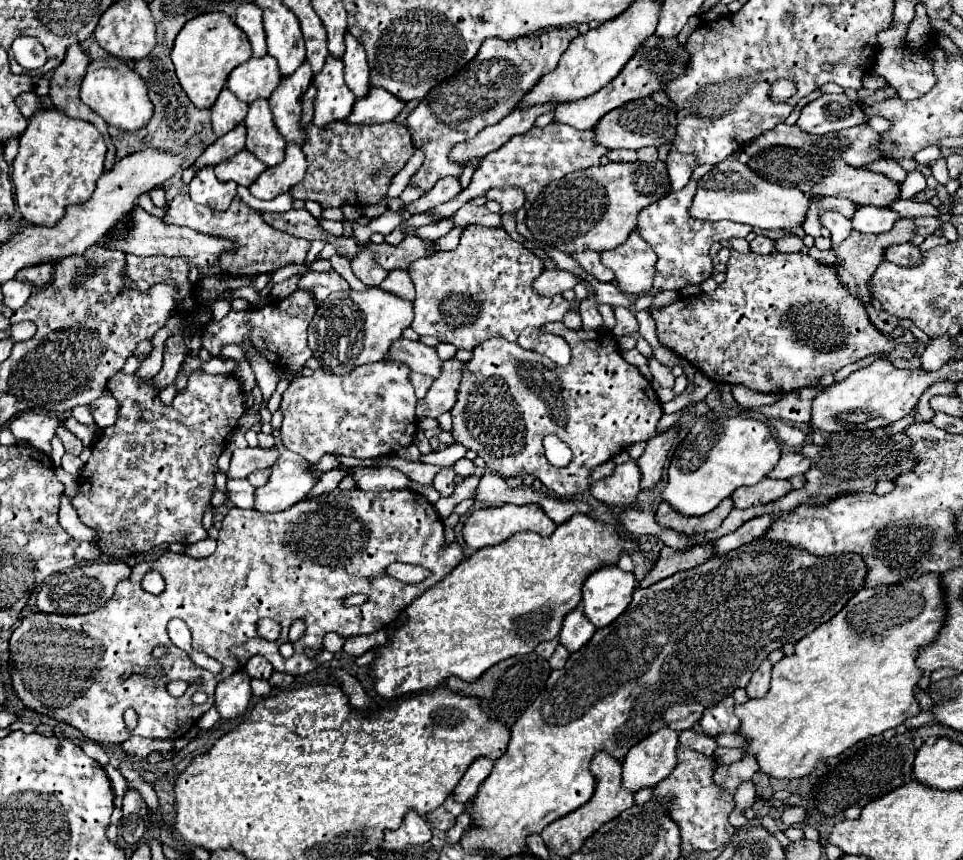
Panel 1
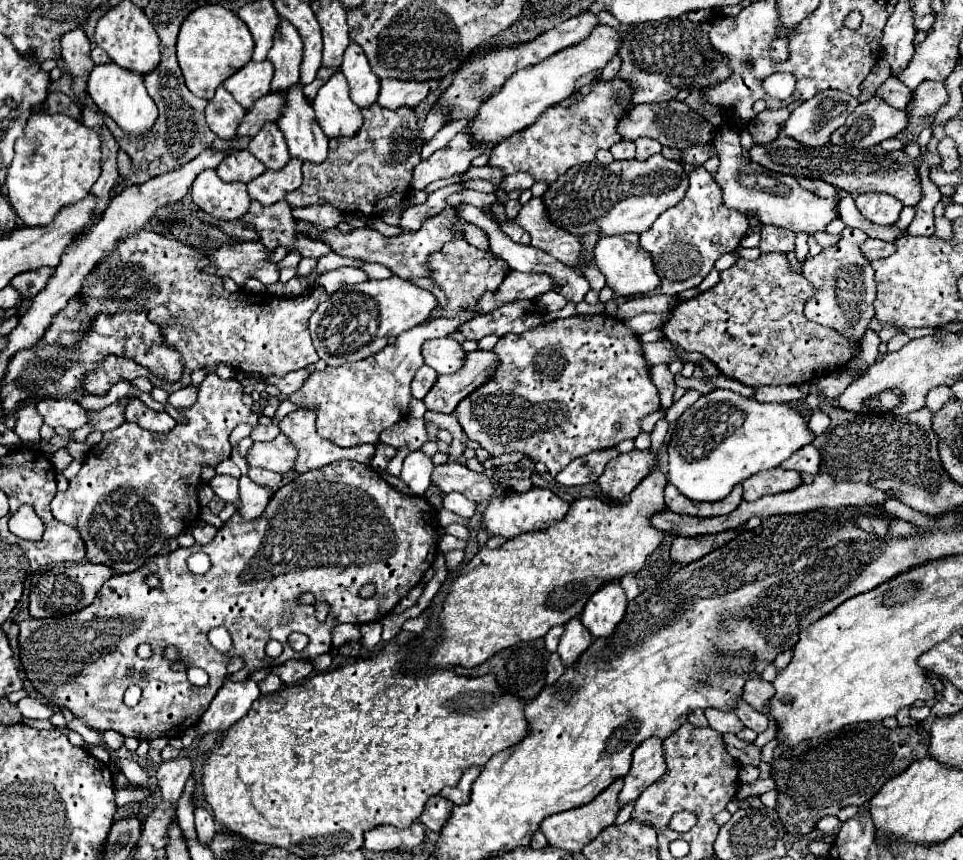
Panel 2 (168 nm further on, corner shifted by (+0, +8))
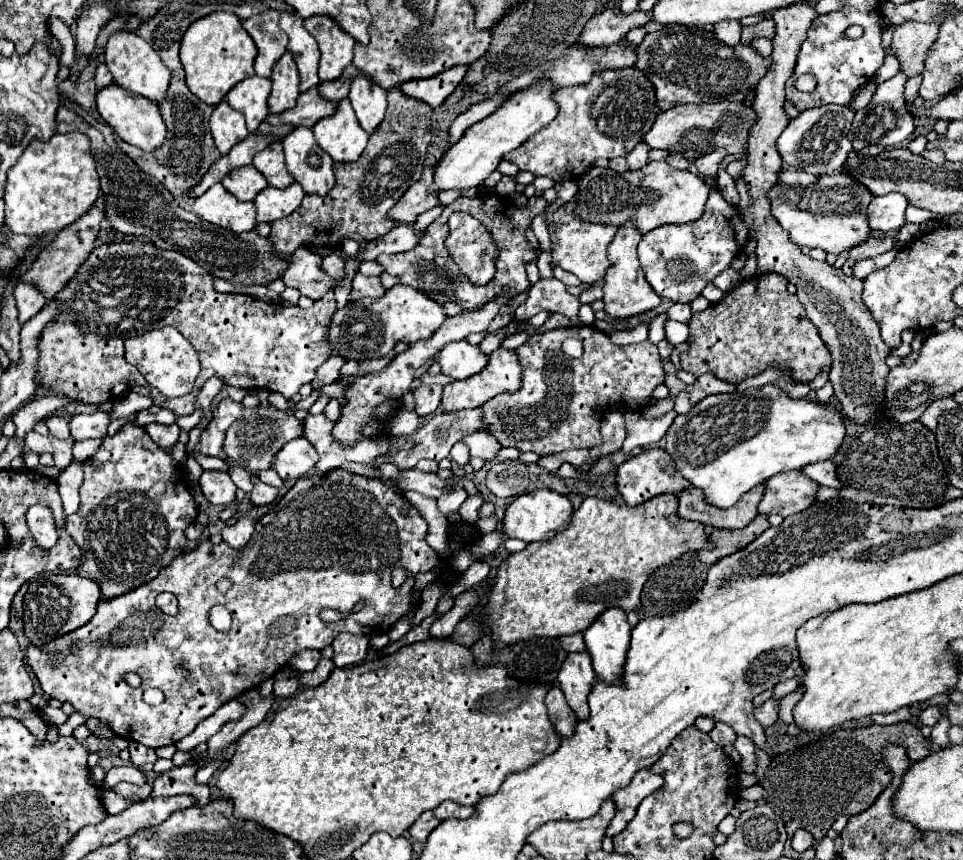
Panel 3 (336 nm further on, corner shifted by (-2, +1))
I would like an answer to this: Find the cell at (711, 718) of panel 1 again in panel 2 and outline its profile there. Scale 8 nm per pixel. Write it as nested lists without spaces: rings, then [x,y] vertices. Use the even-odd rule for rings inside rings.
[[[707,708],[705,710],[705,716],[709,720],[709,726],[713,730],[717,730],[719,734],[727,734],[727,732],[741,732],[743,730],[743,722],[739,720],[739,716],[735,714],[735,710],[729,710],[729,712],[721,712],[721,710],[713,710],[713,708]]]

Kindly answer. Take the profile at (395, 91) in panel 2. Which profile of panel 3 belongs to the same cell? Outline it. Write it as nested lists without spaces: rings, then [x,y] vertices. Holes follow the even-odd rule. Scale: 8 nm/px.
[[[451,67],[451,71],[443,71],[443,75],[435,75],[431,79],[421,79],[421,81],[407,81],[399,87],[409,97],[421,99],[435,109],[455,91],[455,87],[465,77],[467,69],[469,67]]]

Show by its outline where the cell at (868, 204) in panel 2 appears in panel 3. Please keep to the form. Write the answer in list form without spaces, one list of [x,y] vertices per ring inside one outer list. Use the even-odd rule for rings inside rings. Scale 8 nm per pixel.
[[[887,193],[883,197],[873,197],[869,205],[869,225],[879,231],[893,231],[905,223],[907,197],[899,193]]]

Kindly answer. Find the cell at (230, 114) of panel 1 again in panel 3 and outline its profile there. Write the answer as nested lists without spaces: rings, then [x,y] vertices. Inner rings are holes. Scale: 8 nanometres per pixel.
[[[225,101],[215,107],[209,125],[215,139],[215,147],[221,155],[227,155],[233,145],[237,145],[249,135],[243,115],[239,111],[233,111]]]

